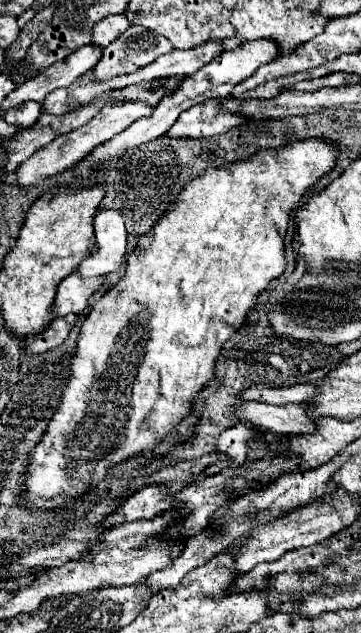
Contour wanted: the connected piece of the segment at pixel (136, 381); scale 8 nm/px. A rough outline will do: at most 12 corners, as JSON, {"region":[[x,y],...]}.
{"region":[[329,140],[185,184],[81,326],[27,510],[153,448],[283,274]]}

